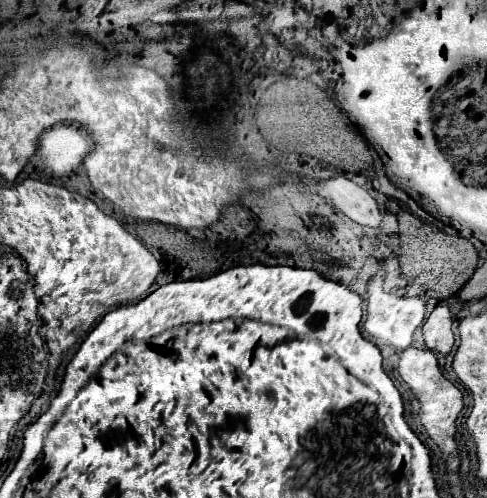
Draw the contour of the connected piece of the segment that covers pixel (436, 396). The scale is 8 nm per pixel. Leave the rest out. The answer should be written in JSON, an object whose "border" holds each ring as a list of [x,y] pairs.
{"border":[[[408,348],[400,354],[400,368],[398,368],[402,380],[410,386],[410,390],[414,392],[414,396],[420,402],[420,424],[424,426],[426,434],[430,436],[430,440],[438,446],[438,450],[442,452],[442,456],[446,458],[446,454],[450,454],[446,458],[446,464],[458,464],[456,458],[456,442],[454,442],[454,434],[456,434],[456,416],[462,410],[462,394],[460,390],[448,382],[442,372],[438,370],[438,360],[430,350],[418,350],[418,348]]]}

